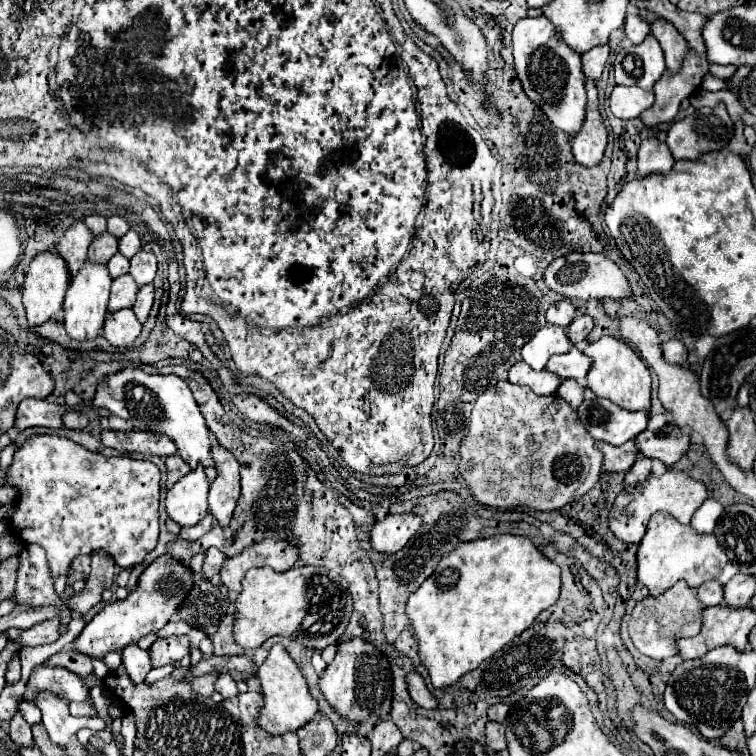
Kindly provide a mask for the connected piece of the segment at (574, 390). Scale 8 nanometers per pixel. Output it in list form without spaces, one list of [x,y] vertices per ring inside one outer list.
[[[564,379],[562,383],[560,383],[560,387],[558,387],[558,395],[568,403],[568,405],[572,405],[574,409],[580,405],[580,401],[584,399],[582,397],[582,391],[584,391],[584,387],[578,383],[578,381],[572,381],[572,379]]]

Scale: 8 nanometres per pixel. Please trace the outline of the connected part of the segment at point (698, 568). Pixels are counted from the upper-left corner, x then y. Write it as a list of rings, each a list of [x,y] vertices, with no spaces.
[[[656,513],[652,515],[646,535],[638,545],[636,561],[638,583],[642,583],[652,597],[656,597],[680,579],[684,579],[690,589],[698,589],[702,583],[718,579],[722,567],[728,563],[728,557],[714,535],[700,535],[692,527],[680,525],[672,515]]]

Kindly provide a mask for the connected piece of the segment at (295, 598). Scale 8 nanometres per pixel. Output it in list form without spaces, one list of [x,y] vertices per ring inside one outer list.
[[[268,567],[250,569],[242,579],[242,593],[236,599],[234,641],[244,649],[256,649],[274,635],[288,637],[312,651],[322,651],[344,633],[352,613],[348,583],[324,567],[294,567],[276,573]]]

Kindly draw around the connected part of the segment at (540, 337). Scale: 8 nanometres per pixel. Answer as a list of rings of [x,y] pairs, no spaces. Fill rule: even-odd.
[[[546,325],[528,343],[524,343],[520,353],[534,371],[542,371],[552,355],[568,353],[570,349],[572,343],[566,337],[566,329],[558,325]]]

